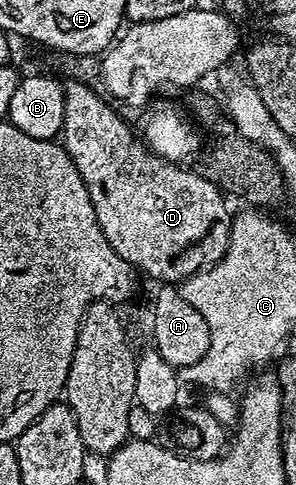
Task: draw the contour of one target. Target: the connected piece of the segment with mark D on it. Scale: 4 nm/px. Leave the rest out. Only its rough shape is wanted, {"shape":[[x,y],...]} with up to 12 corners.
{"shape":[[65,85],[62,145],[108,246],[160,284],[220,262],[221,187]]}

